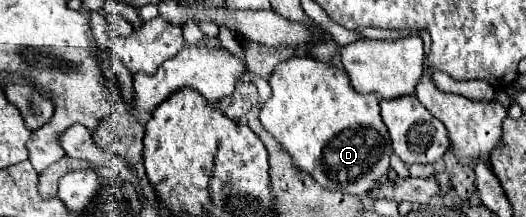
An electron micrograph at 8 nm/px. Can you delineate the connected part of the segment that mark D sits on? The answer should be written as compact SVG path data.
M293 56L281 62L269 78L273 96L263 104L259 120L279 144L291 154L297 168L309 172L323 188L353 196L367 194L375 184L387 180L391 144L387 128L379 114L379 98L375 94L359 94L351 86L345 68L319 62L311 56Z

